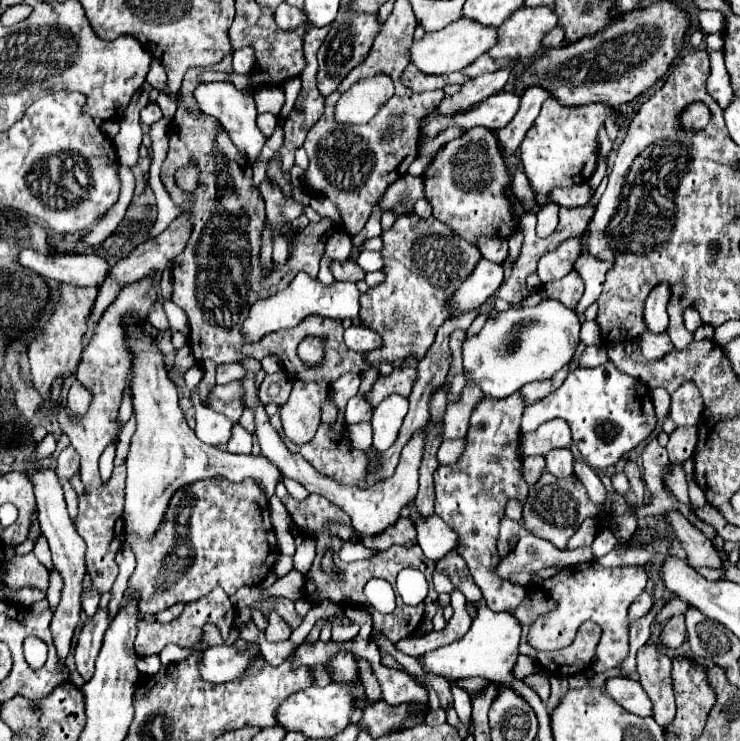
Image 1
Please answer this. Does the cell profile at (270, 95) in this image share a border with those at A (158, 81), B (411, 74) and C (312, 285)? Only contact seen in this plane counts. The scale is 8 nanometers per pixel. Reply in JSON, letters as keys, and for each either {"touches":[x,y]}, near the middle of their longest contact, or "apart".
{"A":"apart","B":"apart","C":"apart"}

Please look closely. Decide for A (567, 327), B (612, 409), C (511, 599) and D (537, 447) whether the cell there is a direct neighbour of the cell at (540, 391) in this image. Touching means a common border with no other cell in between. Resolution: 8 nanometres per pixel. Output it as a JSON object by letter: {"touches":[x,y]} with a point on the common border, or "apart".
{"A":{"touches":[541,380]},"B":{"touches":[550,393]},"C":{"touches":[521,398]},"D":"apart"}

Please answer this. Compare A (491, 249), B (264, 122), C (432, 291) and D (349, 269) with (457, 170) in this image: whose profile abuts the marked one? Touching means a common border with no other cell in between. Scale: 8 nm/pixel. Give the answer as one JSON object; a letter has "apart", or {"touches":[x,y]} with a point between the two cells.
{"A":{"touches":[490,237]},"B":"apart","C":{"touches":[454,232]},"D":"apart"}

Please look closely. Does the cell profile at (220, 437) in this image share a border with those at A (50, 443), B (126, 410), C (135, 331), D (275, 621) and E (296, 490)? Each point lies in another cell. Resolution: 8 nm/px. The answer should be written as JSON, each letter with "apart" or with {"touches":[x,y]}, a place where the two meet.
{"A":"apart","B":"apart","C":{"touches":[205,442]},"D":"apart","E":"apart"}

